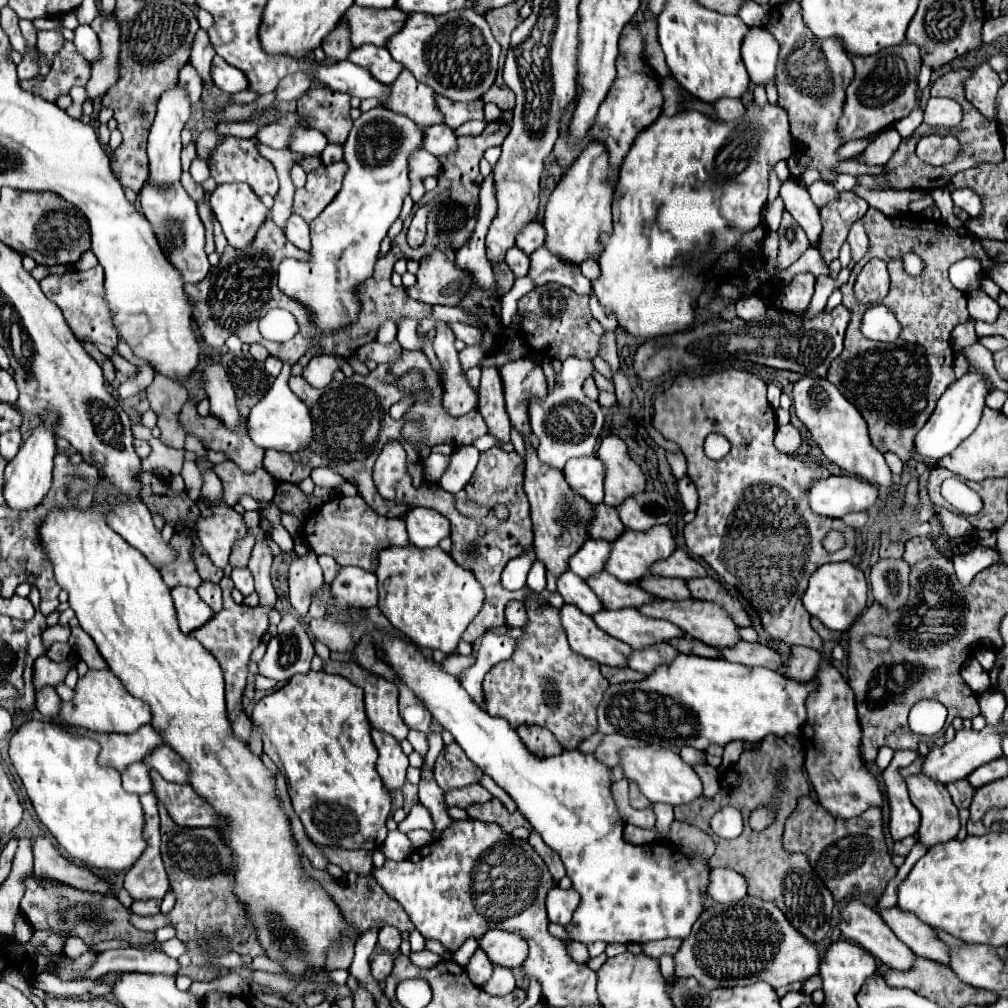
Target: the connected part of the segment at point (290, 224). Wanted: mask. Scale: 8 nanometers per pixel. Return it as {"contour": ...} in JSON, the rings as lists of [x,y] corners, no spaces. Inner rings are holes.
{"contour":[[[291,214],[291,218],[285,222],[285,236],[297,248],[303,248],[303,250],[311,248],[311,242],[309,242],[309,224],[299,214]]]}

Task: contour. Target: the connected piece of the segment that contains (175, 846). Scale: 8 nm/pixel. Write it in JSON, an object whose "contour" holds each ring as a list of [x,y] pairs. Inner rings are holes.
{"contour":[[[159,802],[159,816],[161,816],[161,856],[169,876],[169,886],[177,896],[175,908],[169,916],[157,914],[154,916],[131,915],[131,924],[145,932],[155,932],[171,922],[177,930],[177,938],[183,942],[203,938],[201,934],[215,934],[221,932],[229,940],[231,952],[247,954],[251,958],[261,956],[261,944],[253,934],[251,922],[247,918],[243,902],[233,894],[235,886],[235,864],[231,848],[225,844],[223,836],[217,828],[183,828],[171,820],[163,804]],[[223,888],[225,888],[225,902],[223,902]]]}

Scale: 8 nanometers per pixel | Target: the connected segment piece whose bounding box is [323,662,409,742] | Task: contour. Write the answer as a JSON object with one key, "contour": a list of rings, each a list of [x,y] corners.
{"contour":[[[325,662],[323,670],[329,674],[339,674],[365,690],[365,710],[373,728],[391,734],[399,742],[407,738],[409,728],[399,716],[397,710],[399,690],[393,682],[375,676],[351,662]]]}

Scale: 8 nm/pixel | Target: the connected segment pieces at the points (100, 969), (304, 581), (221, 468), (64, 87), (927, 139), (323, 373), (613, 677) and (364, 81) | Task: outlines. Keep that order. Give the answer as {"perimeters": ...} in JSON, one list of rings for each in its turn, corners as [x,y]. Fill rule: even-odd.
{"perimeters":[[[[127,948],[127,950],[107,950],[97,952],[93,964],[85,972],[85,978],[101,978],[109,972],[161,972],[175,976],[179,972],[179,962],[163,952],[147,948]]],[[[312,550],[303,558],[295,558],[289,566],[289,602],[303,618],[309,610],[311,592],[323,584],[323,572]]],[[[221,462],[213,466],[213,472],[223,482],[223,494],[219,498],[225,506],[235,506],[241,496],[249,494],[257,502],[269,502],[275,496],[275,480],[267,470],[257,470],[255,474],[243,474],[233,462]]],[[[65,42],[63,52],[55,56],[51,72],[43,78],[39,76],[33,80],[23,80],[21,88],[49,102],[55,102],[61,94],[67,94],[75,86],[75,82],[79,82],[79,86],[85,86],[89,78],[91,78],[91,64],[75,50],[71,42]]],[[[923,136],[917,144],[917,156],[927,164],[947,164],[956,160],[960,151],[957,138],[951,136]]],[[[332,355],[315,356],[303,370],[303,378],[316,388],[325,388],[333,380],[335,370],[339,370],[339,362]]],[[[601,666],[601,674],[611,682],[611,684],[617,684],[617,682],[633,682],[633,680],[641,680],[645,678],[645,674],[639,674],[631,668],[607,668],[607,666]]],[[[349,60],[333,64],[333,66],[319,66],[313,70],[313,80],[337,90],[337,92],[347,92],[349,96],[359,96],[359,98],[377,98],[381,106],[387,104],[391,88],[381,84],[379,80],[373,78],[373,74],[357,66]]]]}

